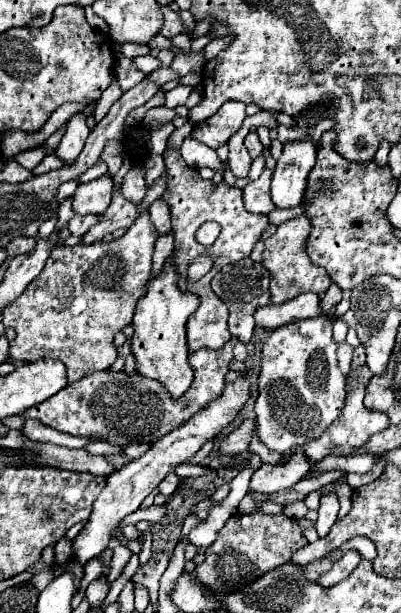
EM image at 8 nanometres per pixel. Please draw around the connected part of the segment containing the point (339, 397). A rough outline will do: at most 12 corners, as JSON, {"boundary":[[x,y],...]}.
{"boundary":[[294,319],[260,349],[260,441],[324,433],[346,377],[332,321]]}

